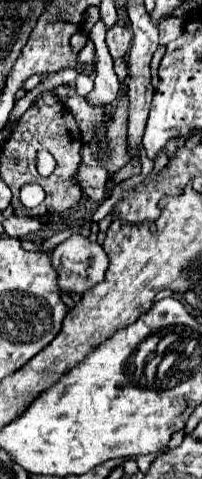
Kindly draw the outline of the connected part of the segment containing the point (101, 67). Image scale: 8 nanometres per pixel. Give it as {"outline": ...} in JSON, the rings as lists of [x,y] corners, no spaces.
{"outline":[[[99,18],[89,34],[95,44],[95,88],[87,94],[91,104],[111,104],[113,100],[117,100],[121,90],[121,84],[113,70],[113,58],[105,44],[105,32],[107,28]]]}

